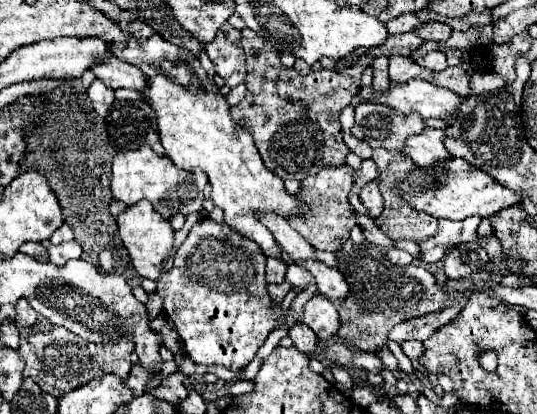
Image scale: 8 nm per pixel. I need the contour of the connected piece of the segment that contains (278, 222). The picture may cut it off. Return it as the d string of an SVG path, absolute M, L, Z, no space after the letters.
M257 214L259 222L263 226L269 228L269 232L275 236L275 240L279 242L279 246L287 252L287 256L291 260L301 260L301 258L315 258L313 256L313 246L307 244L307 240L303 236L299 236L299 232L295 232L289 222L277 214Z

